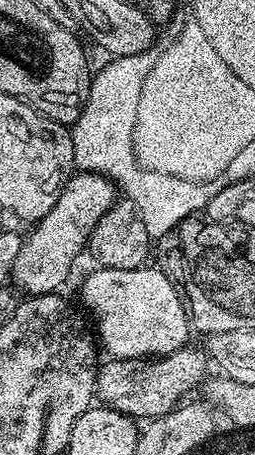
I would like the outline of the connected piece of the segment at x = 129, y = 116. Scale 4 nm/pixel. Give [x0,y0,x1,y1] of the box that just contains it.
[71,55,173,239]

